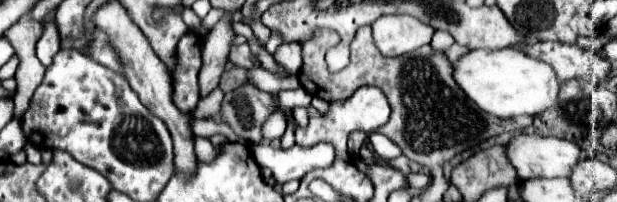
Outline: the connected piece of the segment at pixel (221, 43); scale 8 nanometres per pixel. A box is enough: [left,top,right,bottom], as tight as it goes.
[198,18,234,98]

